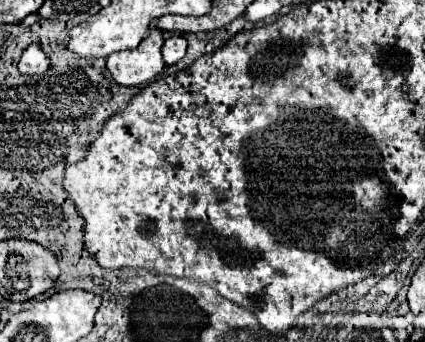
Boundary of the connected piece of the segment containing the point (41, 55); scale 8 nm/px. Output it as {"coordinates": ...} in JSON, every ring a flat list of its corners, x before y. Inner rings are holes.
{"coordinates":[[30,44,18,64,22,74,42,74,50,68,50,58,46,56,46,52,40,48,40,44]]}

